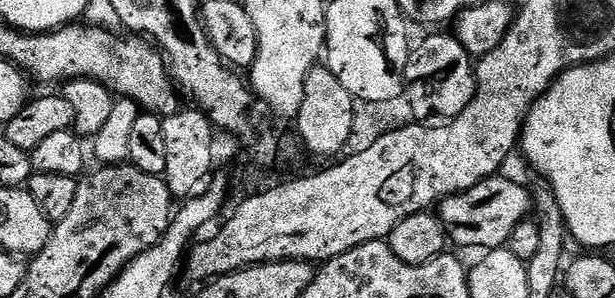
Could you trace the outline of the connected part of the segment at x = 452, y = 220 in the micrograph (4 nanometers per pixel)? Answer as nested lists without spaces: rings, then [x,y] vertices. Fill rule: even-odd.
[[[501,174],[472,185],[472,189],[459,195],[449,195],[440,204],[440,218],[449,242],[458,247],[484,247],[502,249],[510,242],[512,229],[518,223],[527,222],[532,211],[532,195],[514,179],[502,179]]]

